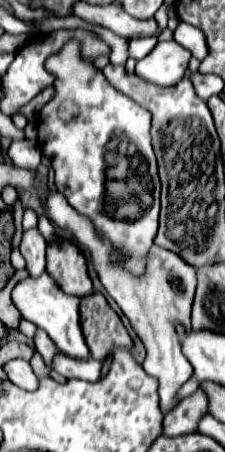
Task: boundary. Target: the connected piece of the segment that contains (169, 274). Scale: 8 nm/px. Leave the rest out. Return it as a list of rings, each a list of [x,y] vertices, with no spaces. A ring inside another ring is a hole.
[[[48,191],[46,205],[48,205],[48,217],[52,219],[52,223],[58,229],[64,229],[64,231],[72,233],[80,245],[86,245],[90,249],[94,269],[96,269],[104,289],[110,293],[110,297],[114,297],[118,307],[130,319],[132,329],[138,333],[140,341],[144,343],[144,347],[148,351],[142,367],[148,375],[156,377],[158,383],[160,383],[158,395],[160,395],[162,413],[170,411],[178,403],[176,401],[176,391],[180,389],[180,385],[184,385],[192,377],[192,365],[188,363],[188,359],[182,353],[178,335],[174,331],[174,323],[184,323],[186,327],[190,327],[192,295],[196,291],[196,271],[194,271],[194,267],[184,263],[184,259],[180,259],[180,255],[154,245],[150,255],[148,255],[146,273],[142,277],[128,275],[128,271],[124,271],[122,267],[116,267],[108,261],[108,255],[112,253],[112,247],[96,235],[92,223],[84,215],[76,213],[58,191]]]

